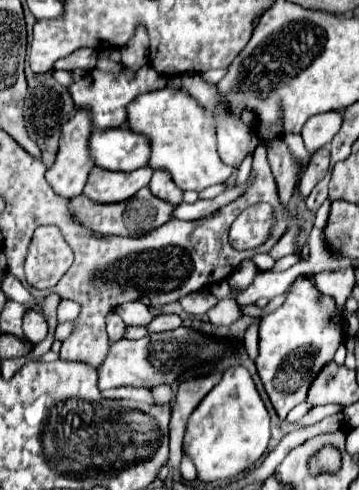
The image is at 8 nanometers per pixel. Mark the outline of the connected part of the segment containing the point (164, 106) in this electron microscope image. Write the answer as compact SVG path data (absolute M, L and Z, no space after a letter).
M161 88L137 96L127 106L127 126L149 140L151 156L147 166L151 170L169 172L181 190L201 192L207 186L223 184L235 172L231 166L225 166L217 154L215 120L203 112L197 100L181 90Z

